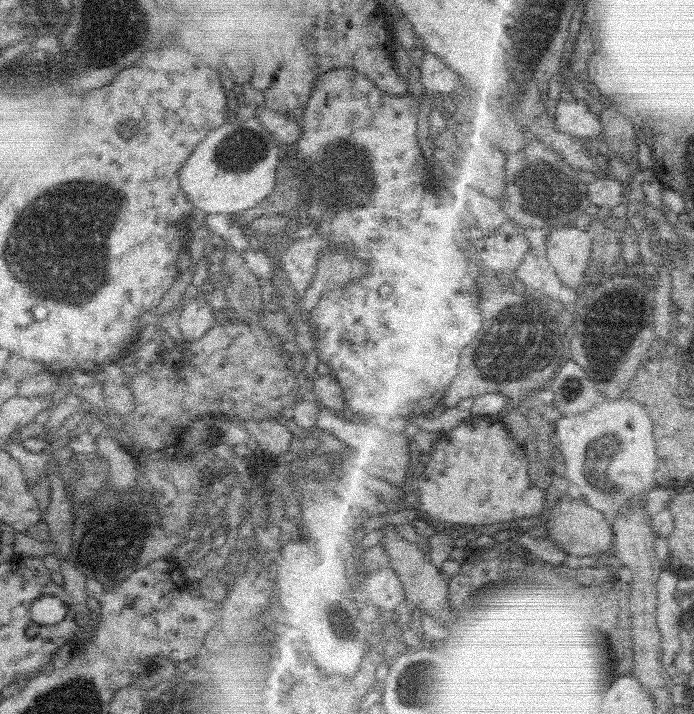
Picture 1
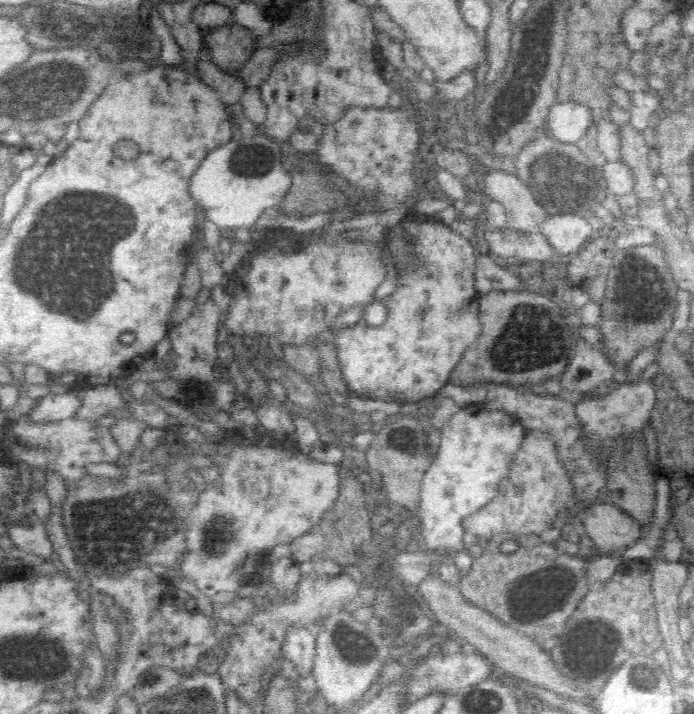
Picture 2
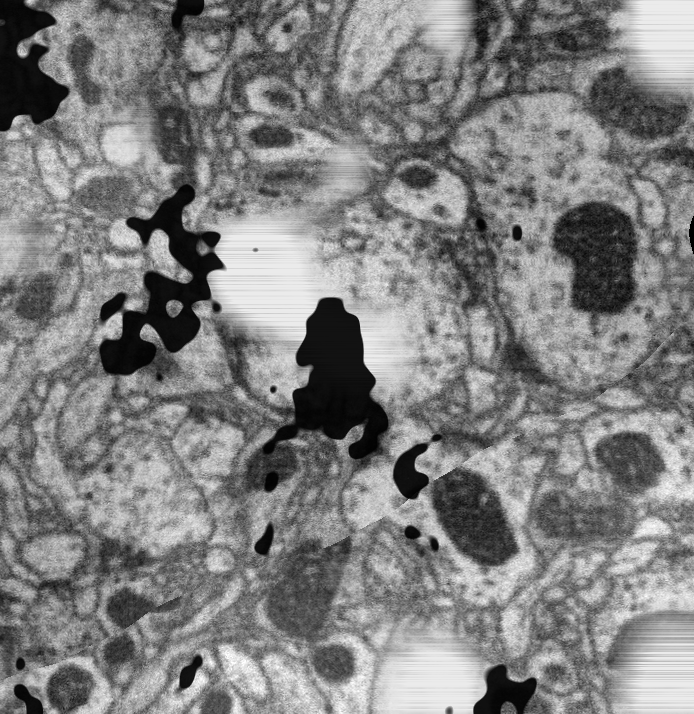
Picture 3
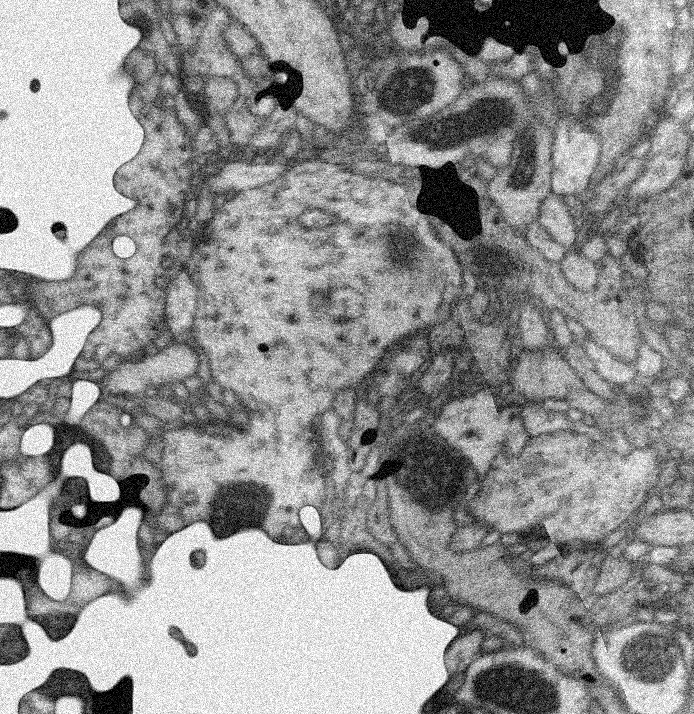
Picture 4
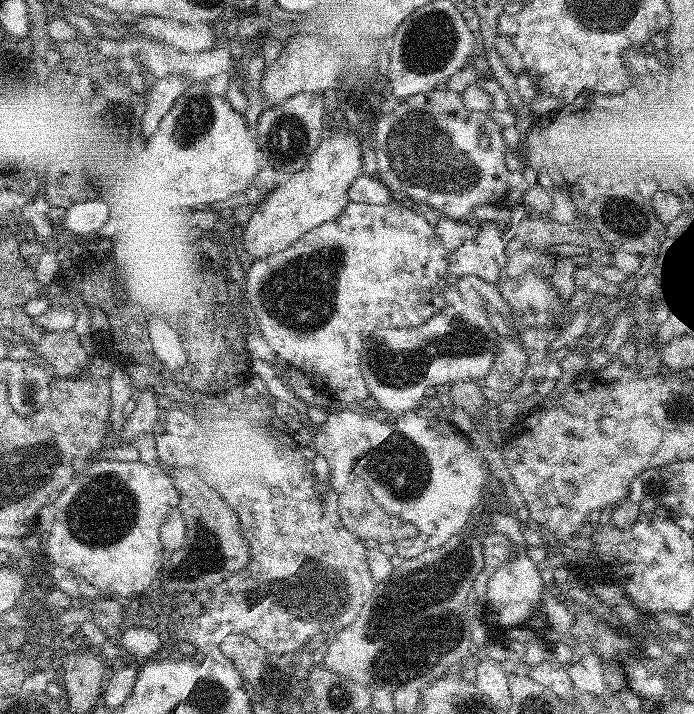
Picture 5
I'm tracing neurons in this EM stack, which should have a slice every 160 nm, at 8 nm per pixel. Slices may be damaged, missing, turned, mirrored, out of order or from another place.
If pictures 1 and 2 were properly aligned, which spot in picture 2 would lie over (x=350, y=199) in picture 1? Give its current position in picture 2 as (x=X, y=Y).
(x=346, y=210)

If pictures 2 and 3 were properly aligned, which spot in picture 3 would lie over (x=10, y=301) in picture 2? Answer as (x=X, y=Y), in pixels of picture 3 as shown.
(x=669, y=314)

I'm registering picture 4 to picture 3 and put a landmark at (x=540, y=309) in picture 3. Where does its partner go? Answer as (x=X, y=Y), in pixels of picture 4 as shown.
(x=130, y=286)

